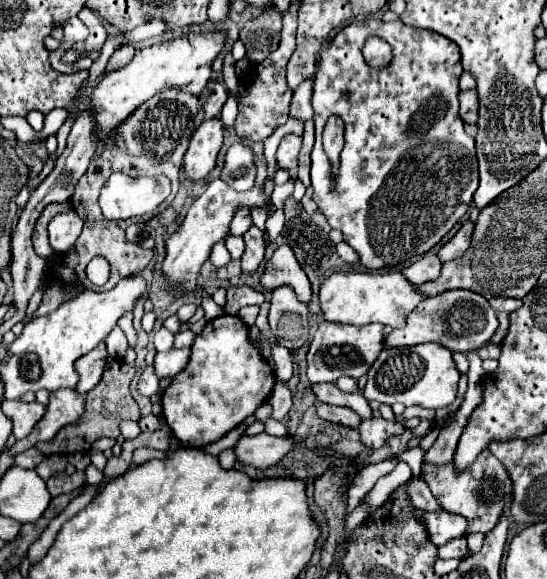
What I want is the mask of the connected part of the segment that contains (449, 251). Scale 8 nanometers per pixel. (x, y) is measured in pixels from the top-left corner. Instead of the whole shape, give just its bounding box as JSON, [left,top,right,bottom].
[438,222,472,262]

